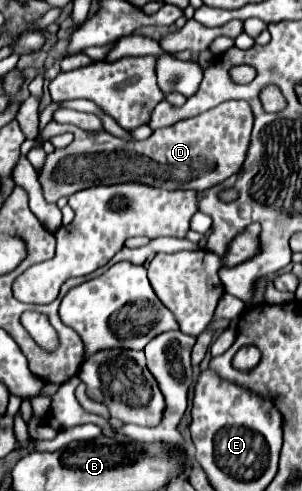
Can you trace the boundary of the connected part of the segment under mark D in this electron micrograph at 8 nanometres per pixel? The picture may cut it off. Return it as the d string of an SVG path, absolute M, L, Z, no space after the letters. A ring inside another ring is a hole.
M230 100L228 104L220 104L218 110L208 110L208 114L158 128L142 142L126 142L108 132L90 136L78 126L62 128L76 130L74 142L46 154L44 166L38 170L38 182L42 184L46 202L58 202L58 198L72 196L84 188L118 182L146 182L166 190L192 188L202 192L242 170L250 146L252 122L252 110L244 100Z

